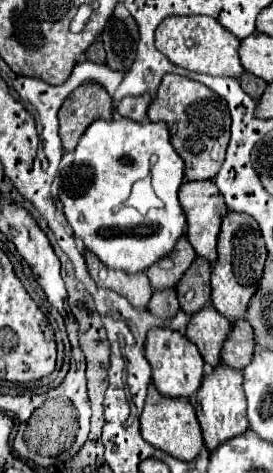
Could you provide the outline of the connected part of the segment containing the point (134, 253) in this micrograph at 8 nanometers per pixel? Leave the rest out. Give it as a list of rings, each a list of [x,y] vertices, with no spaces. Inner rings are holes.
[[[117,118],[117,120],[95,120],[85,134],[81,136],[77,148],[75,148],[75,162],[71,162],[61,178],[61,186],[59,186],[59,200],[63,202],[63,214],[67,218],[67,222],[71,224],[73,232],[77,238],[83,240],[85,248],[89,248],[107,268],[115,268],[115,270],[125,270],[129,274],[137,274],[143,272],[147,266],[155,264],[159,258],[163,258],[163,254],[169,254],[177,242],[179,236],[185,234],[185,214],[181,210],[181,204],[177,200],[177,190],[185,178],[183,170],[185,164],[181,160],[181,156],[173,150],[171,142],[169,142],[169,132],[167,132],[167,124],[165,122],[133,122],[127,118]],[[157,154],[161,156],[161,160],[165,160],[167,164],[161,166],[161,200],[165,200],[163,208],[153,208],[149,210],[145,216],[133,214],[129,208],[123,208],[121,204],[129,198],[131,186],[137,180],[143,180],[147,176],[149,168],[149,158]]]

